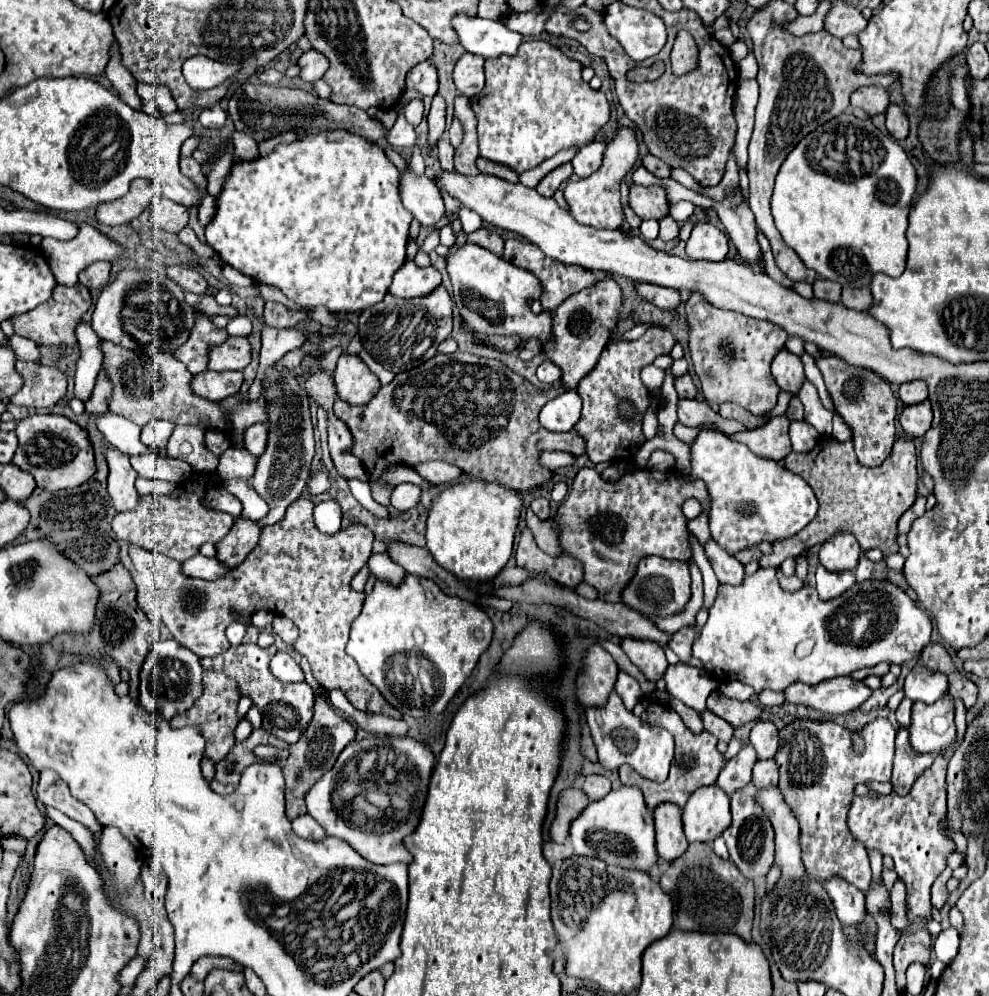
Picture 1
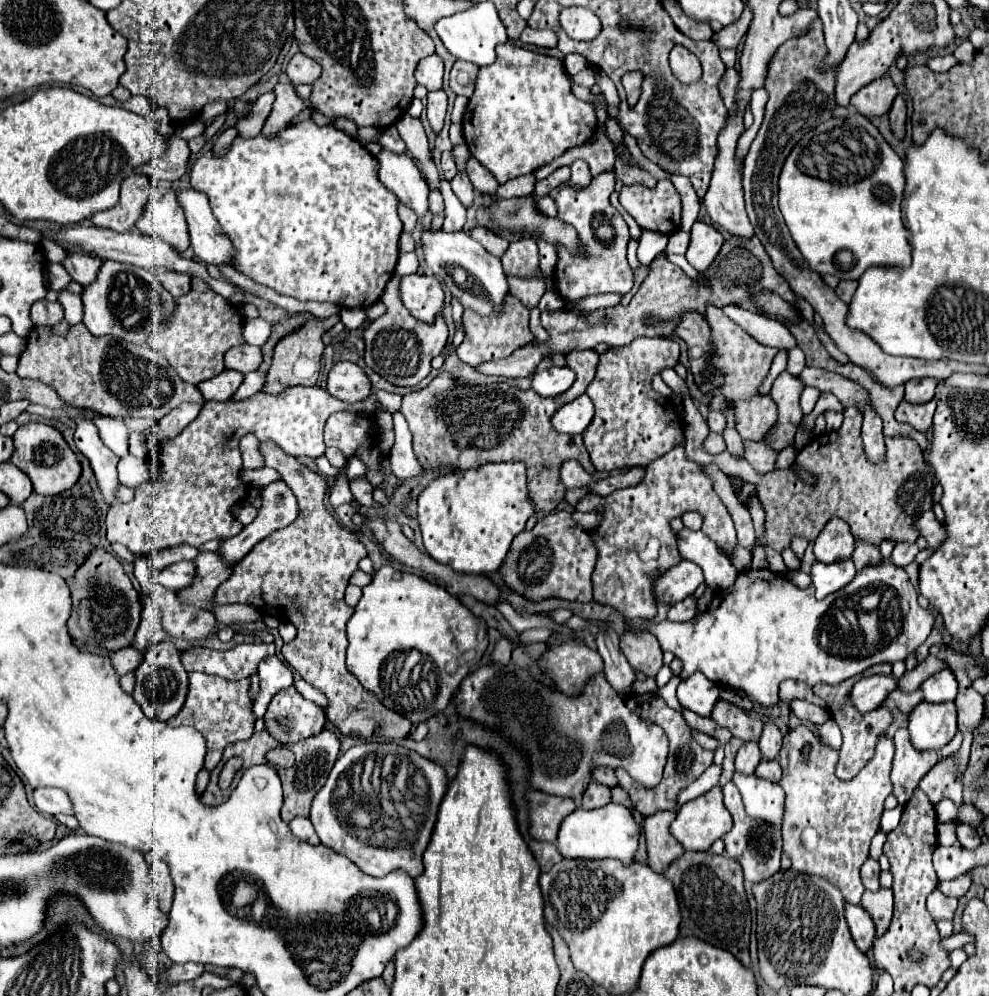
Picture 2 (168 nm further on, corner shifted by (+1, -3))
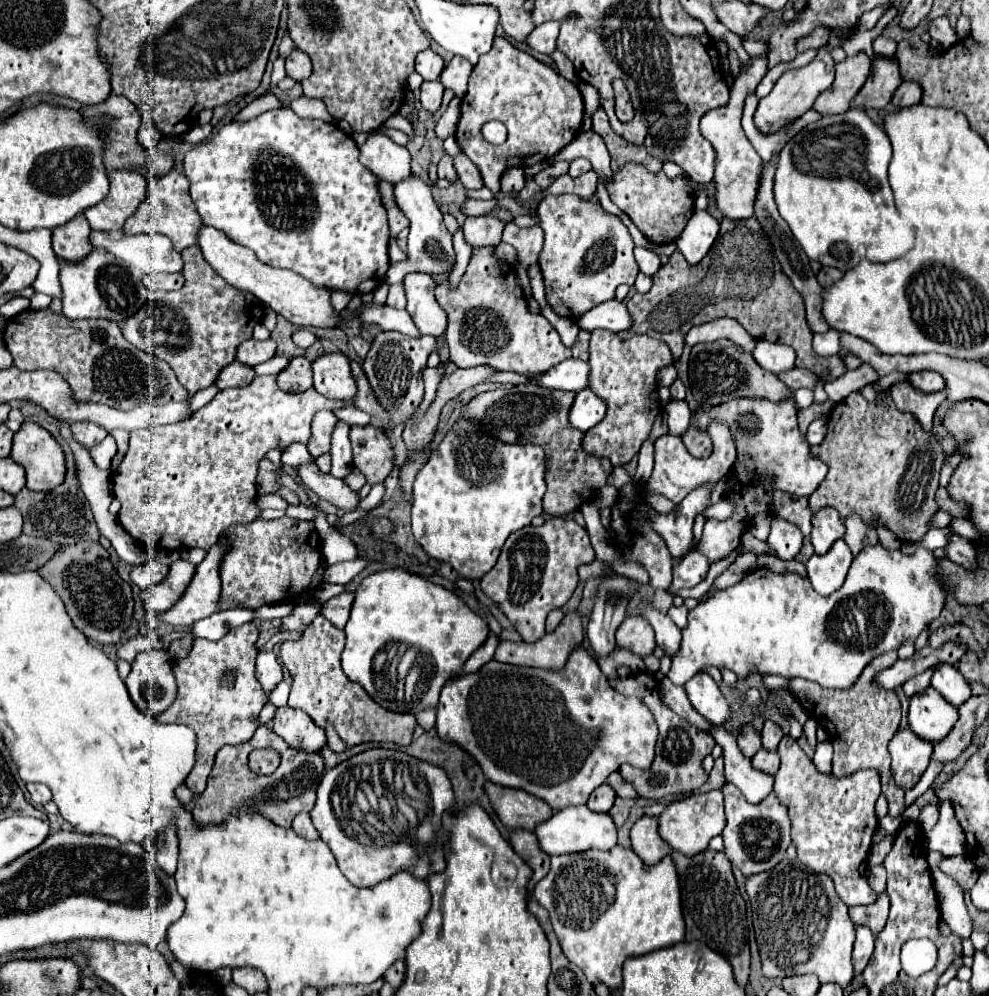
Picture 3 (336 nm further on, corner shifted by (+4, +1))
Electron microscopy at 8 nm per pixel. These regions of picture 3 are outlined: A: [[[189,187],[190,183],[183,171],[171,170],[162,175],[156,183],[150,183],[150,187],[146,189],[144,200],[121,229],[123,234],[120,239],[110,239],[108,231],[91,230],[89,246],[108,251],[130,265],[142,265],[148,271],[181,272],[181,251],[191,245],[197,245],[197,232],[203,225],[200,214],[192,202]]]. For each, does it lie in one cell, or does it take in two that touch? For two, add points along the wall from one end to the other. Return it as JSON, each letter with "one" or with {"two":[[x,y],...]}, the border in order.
{"A":{"two":[[123,234],[158,232],[164,234],[180,252]]}}

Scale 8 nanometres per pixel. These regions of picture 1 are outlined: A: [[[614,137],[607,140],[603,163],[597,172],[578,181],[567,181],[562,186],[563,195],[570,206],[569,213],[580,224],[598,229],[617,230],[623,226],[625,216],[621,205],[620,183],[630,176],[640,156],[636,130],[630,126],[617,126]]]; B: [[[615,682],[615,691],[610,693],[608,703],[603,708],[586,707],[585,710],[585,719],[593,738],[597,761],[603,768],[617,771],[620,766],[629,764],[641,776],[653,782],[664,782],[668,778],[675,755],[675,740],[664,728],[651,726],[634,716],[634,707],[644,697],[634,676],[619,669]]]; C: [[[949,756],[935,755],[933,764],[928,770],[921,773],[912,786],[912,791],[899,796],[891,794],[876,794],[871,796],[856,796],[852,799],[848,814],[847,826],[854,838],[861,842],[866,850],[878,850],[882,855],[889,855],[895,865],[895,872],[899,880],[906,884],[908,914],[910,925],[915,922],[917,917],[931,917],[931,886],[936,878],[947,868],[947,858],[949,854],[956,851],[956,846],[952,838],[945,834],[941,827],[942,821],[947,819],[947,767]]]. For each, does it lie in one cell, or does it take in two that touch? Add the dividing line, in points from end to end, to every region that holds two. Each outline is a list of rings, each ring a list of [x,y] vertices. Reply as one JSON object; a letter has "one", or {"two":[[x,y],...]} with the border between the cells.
{"A":"one","B":{"two":[[615,690],[623,705],[632,711]]},"C":"one"}

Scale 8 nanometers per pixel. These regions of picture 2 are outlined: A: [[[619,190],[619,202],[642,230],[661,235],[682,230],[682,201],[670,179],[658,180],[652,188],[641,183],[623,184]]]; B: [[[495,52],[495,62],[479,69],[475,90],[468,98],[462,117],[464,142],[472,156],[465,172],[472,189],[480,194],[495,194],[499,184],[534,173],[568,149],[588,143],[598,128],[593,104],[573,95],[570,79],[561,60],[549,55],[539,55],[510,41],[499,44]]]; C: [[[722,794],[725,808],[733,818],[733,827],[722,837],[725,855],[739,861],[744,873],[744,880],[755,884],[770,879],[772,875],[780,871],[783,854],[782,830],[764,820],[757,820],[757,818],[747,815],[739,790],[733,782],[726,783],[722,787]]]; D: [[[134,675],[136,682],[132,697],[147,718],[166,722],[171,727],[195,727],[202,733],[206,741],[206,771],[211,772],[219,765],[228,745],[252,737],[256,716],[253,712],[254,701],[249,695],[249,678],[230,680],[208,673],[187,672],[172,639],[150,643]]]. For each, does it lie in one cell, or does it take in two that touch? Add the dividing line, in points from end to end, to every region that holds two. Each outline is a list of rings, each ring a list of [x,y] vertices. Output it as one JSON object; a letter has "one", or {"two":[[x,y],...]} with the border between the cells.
{"A":"one","B":{"two":[[472,157],[482,164],[499,183]]},"C":"one","D":{"two":[[188,672],[188,687],[184,702],[178,711],[166,722]]}}

